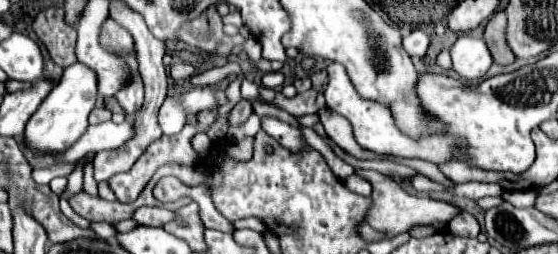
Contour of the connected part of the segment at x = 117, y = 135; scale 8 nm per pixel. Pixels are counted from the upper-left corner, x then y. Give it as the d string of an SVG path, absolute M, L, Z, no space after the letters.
M105 121L105 123L99 123L99 125L89 125L87 131L79 137L79 141L73 147L69 147L59 157L51 157L51 161L35 159L33 155L29 155L29 149L25 149L21 141L19 141L19 147L23 149L23 153L25 153L27 161L31 163L31 167L51 167L51 165L55 165L59 161L77 161L77 159L83 159L83 155L97 153L101 149L117 149L125 141L131 139L134 134L133 124L129 121L124 121L121 124Z

